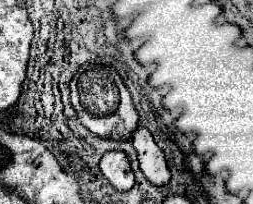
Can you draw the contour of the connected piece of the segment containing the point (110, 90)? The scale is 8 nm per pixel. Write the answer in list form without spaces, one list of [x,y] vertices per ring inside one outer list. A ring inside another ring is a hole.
[[[101,63],[93,65],[81,65],[73,79],[69,81],[71,89],[71,105],[77,113],[77,117],[85,117],[85,125],[91,133],[101,133],[101,137],[107,137],[111,141],[131,141],[133,131],[137,129],[137,111],[131,101],[129,89],[121,81],[119,73]]]

